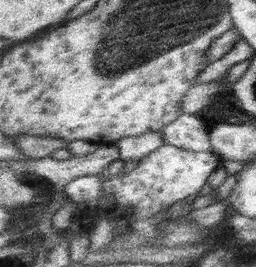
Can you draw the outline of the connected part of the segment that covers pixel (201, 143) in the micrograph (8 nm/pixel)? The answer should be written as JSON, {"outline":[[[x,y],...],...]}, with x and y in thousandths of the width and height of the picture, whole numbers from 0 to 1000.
{"outline":[[[707,423],[668,464],[613,487],[652,543],[695,547],[758,566],[824,566],[809,468],[781,427]]]}

